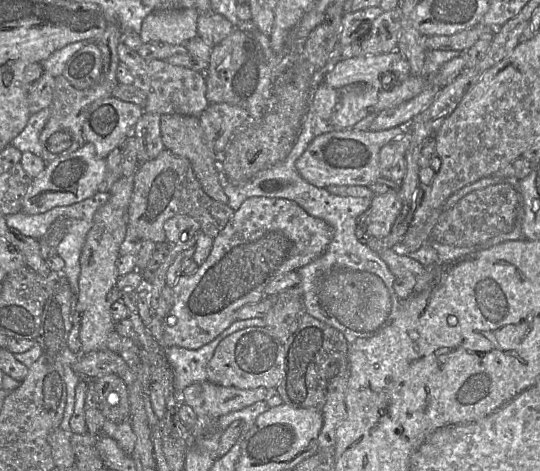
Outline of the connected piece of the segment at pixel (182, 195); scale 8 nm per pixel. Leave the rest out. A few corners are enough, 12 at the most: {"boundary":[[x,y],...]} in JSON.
{"boundary":[[168,149],[139,165],[128,224],[166,241],[164,223],[197,220],[217,237],[235,211],[211,198]]}

